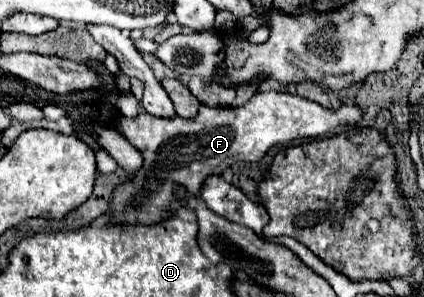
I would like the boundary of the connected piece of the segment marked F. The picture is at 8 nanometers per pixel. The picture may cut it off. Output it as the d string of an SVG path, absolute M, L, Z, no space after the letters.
M260 91L242 107L232 109L200 105L194 119L184 119L178 115L164 119L146 111L134 119L120 117L114 129L142 151L144 167L136 177L132 177L132 181L116 189L112 209L108 211L108 221L134 225L168 219L166 207L174 203L174 185L180 183L188 193L196 195L208 175L220 175L234 161L258 161L276 143L286 143L300 137L316 139L332 133L338 127L354 125L362 117L364 111L356 101L342 103L338 109L326 109L312 99L286 91Z

